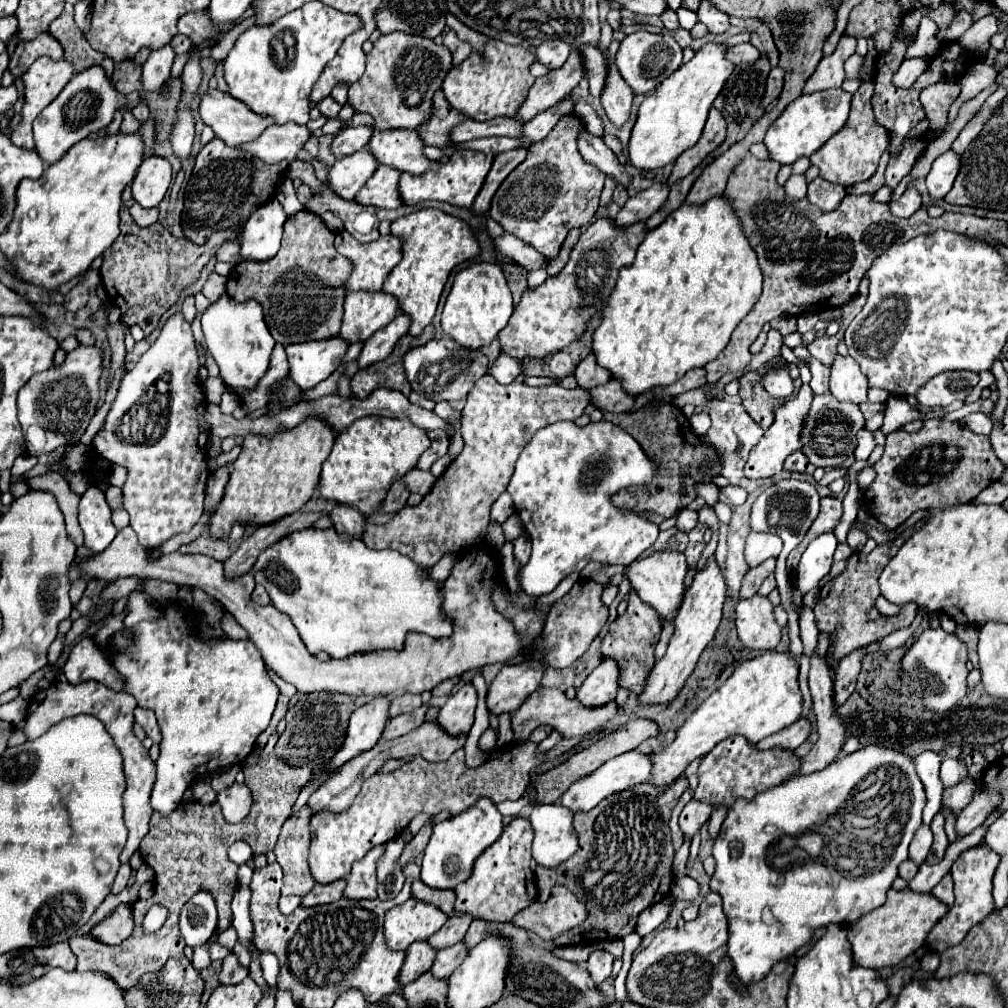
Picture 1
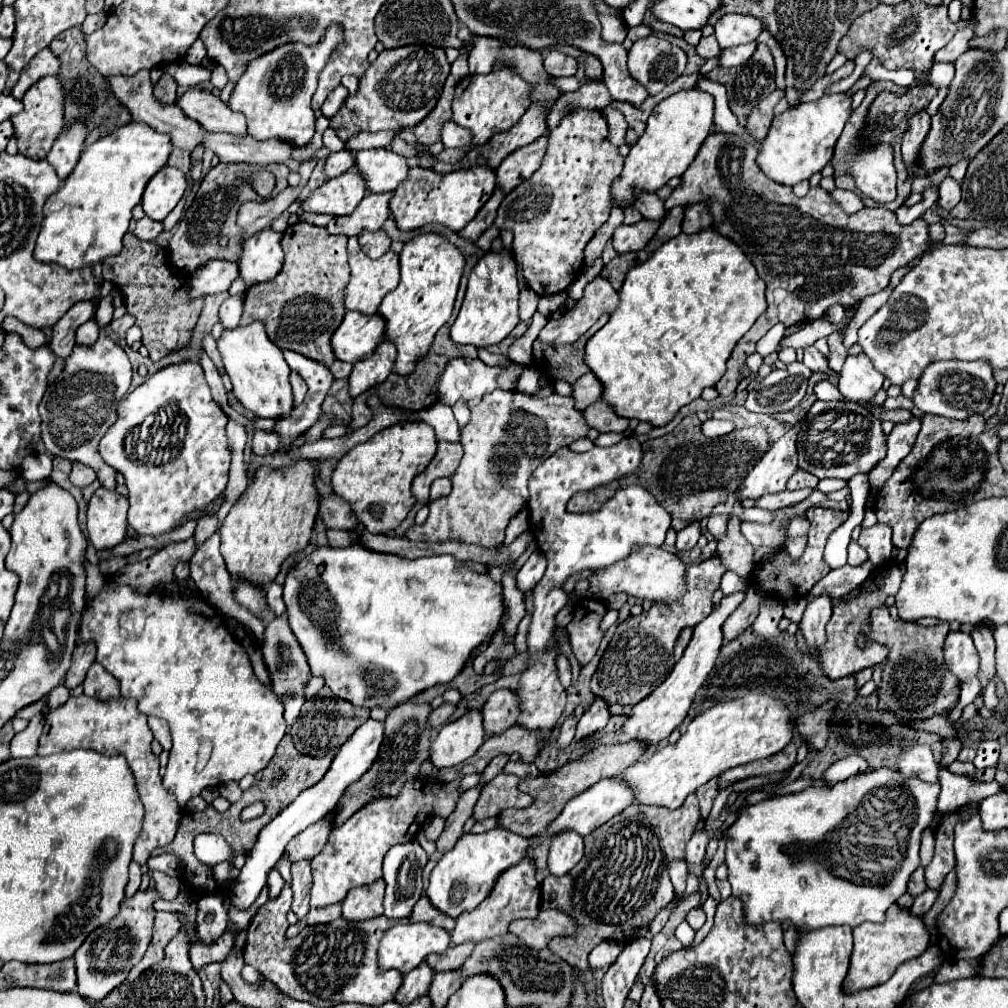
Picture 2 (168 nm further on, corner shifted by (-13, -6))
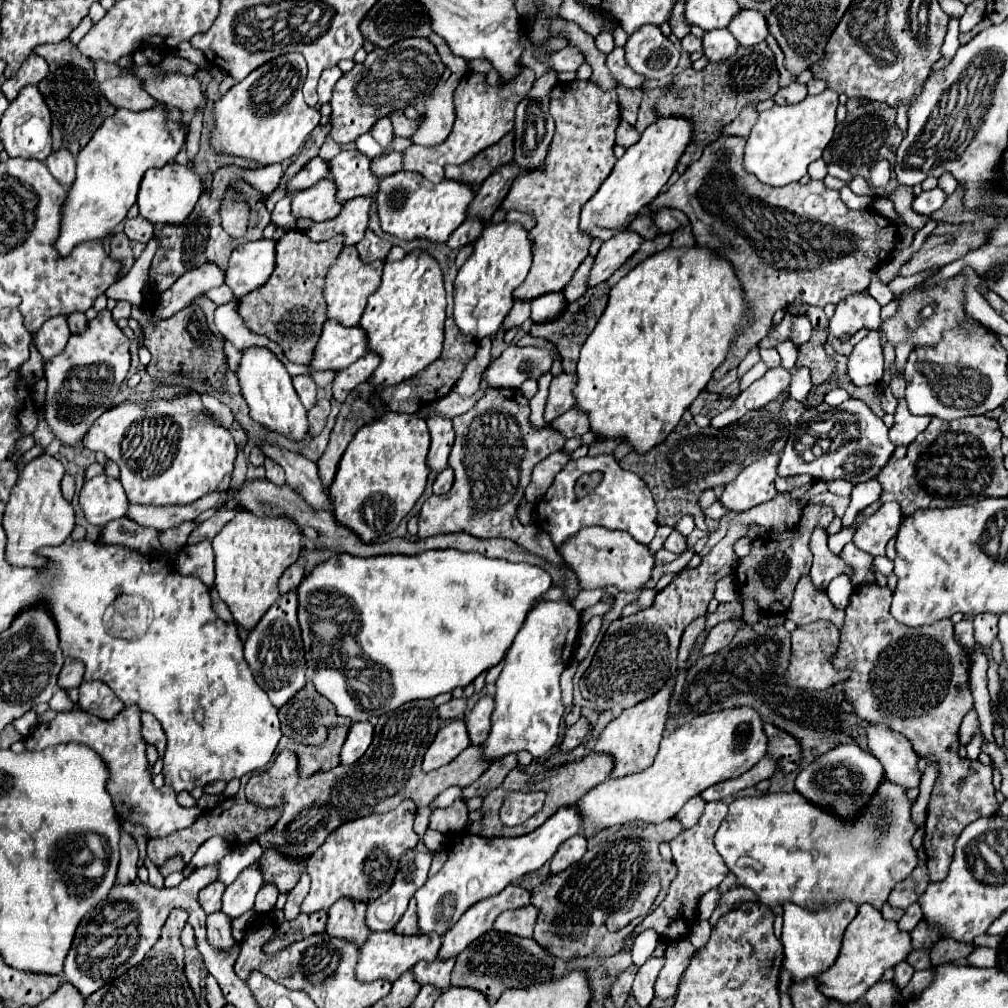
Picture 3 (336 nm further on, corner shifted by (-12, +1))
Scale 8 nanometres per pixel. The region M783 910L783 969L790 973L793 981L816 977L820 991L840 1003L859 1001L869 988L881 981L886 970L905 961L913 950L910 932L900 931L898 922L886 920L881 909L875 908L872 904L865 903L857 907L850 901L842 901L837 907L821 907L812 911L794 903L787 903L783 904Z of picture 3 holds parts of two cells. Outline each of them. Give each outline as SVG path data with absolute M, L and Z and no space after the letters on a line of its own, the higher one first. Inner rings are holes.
M842 901L837 907L821 907L812 911L787 903L783 904L783 910L783 969L790 973L793 981L804 981L826 972L840 955L844 932L856 917L858 907L850 901Z
M862 904L844 932L840 955L831 968L816 977L818 987L828 998L840 1003L859 1001L869 988L881 981L886 970L905 961L912 950L910 932L900 931L898 922L894 920L886 920L881 909L872 904Z

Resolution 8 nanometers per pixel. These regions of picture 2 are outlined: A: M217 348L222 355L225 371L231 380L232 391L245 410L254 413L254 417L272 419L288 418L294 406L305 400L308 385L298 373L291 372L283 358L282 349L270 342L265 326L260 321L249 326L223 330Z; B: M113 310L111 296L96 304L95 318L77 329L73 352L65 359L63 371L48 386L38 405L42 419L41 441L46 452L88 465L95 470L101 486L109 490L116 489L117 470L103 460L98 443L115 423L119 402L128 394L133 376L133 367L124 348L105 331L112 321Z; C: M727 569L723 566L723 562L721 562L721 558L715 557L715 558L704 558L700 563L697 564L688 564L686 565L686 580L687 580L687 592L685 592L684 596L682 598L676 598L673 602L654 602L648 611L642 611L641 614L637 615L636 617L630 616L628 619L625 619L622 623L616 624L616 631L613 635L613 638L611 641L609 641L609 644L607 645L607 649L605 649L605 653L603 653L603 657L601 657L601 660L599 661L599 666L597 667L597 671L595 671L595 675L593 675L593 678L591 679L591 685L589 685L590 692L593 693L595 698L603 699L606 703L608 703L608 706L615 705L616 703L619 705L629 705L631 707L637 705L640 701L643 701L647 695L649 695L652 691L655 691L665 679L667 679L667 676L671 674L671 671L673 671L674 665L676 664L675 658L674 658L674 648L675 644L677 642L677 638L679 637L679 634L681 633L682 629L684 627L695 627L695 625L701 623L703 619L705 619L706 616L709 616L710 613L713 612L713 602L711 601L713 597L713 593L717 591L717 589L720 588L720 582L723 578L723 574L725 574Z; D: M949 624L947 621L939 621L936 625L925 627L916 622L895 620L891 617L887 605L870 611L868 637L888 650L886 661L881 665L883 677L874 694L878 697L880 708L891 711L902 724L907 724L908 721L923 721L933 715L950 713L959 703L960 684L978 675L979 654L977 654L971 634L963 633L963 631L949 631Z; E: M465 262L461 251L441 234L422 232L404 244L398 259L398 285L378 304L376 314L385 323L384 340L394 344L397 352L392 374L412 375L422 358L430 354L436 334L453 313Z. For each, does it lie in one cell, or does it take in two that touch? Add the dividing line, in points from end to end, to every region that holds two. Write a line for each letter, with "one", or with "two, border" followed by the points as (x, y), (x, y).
A: two, border (291, 372), (289, 374), (289, 383), (294, 405)
B: two, border (94, 318), (99, 327), (96, 338), (89, 344), (76, 344)
C: one
D: two, border (950, 631), (943, 643), (943, 658), (960, 683)
E: one

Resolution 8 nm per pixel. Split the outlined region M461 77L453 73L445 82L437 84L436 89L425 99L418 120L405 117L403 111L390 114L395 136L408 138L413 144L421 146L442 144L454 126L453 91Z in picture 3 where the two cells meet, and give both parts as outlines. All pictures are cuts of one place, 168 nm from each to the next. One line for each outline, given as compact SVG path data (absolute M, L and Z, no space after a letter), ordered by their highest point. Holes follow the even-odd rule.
M453 73L445 82L437 84L436 89L425 99L422 107L424 120L410 139L413 144L438 146L452 133L455 121L453 91L461 77Z
M397 111L390 114L390 120L392 121L392 127L394 127L395 136L411 139L413 133L416 133L417 129L421 126L421 121L424 120L422 111L419 117L418 120L407 118L403 114L403 111Z

